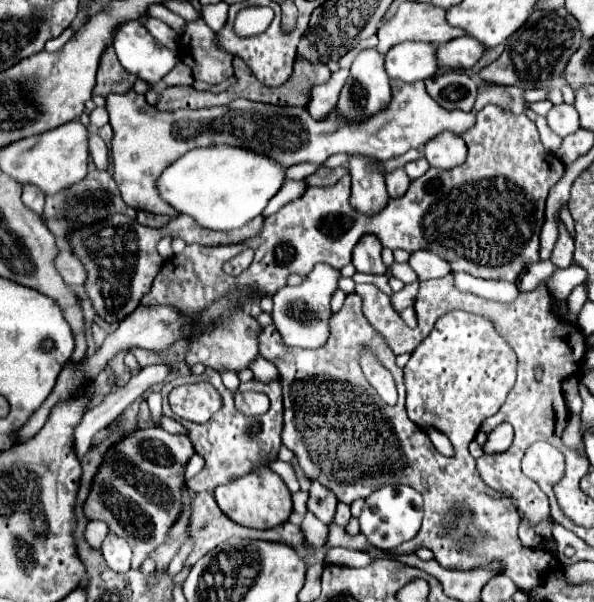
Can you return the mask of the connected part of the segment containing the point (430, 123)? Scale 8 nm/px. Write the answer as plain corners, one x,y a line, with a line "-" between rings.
391,81
391,91
393,91
393,103
385,111
373,115
373,119
367,119
365,123
349,123
345,119
337,119
337,113
333,111
329,119
325,121
315,121
305,109
297,107
277,107
277,105
267,105
267,103
257,103
249,99
235,99
229,105
221,107
211,107
211,109
197,109
197,111
157,111
151,107
143,95
135,91
127,93
111,93
107,95
107,111
111,117
111,127
113,127
113,139
111,139
111,155
113,155
113,167
115,167
115,183
121,191
121,197
127,205
131,207
141,207
153,213
167,213
171,217
177,217
173,209
161,197
157,195
155,189
155,179
161,175
161,171
177,161
181,155
195,147
209,147
209,145
233,145
233,147
247,147
257,153
263,153
277,163
281,163
285,169
297,163
315,163
321,165
329,155
333,153
361,153
379,161
387,161
393,157
399,157
407,153
409,149
421,149
427,141
437,137
443,131
451,131
455,135
463,135
475,125
475,115
465,113
465,111
447,111
443,109
437,101
431,99
431,95
425,89
423,81
417,83
397,83

